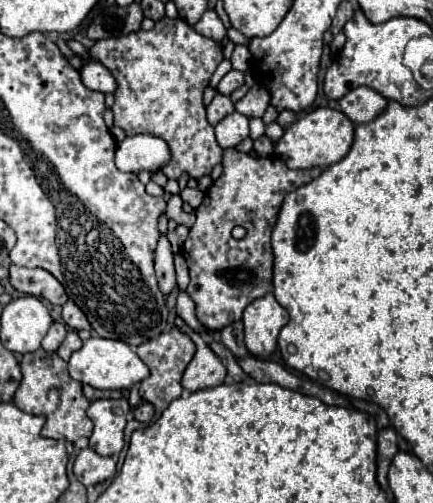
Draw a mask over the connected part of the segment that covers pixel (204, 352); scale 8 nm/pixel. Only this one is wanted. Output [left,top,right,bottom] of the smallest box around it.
[175,317,227,393]

